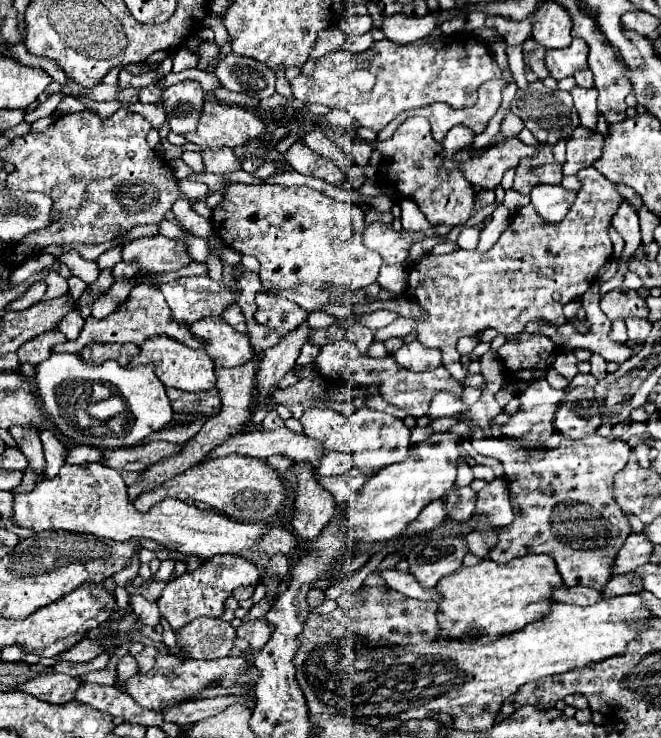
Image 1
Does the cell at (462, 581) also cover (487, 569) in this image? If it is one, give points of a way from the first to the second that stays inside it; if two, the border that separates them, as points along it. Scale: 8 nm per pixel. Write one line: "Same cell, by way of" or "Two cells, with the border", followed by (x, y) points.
Same cell, by way of (474, 571)

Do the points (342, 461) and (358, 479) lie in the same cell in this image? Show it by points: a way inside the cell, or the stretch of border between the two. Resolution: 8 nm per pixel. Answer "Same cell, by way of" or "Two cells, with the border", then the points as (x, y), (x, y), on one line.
Two cells, with the border (315, 471), (318, 471), (320, 476), (325, 477), (341, 476), (354, 467)

